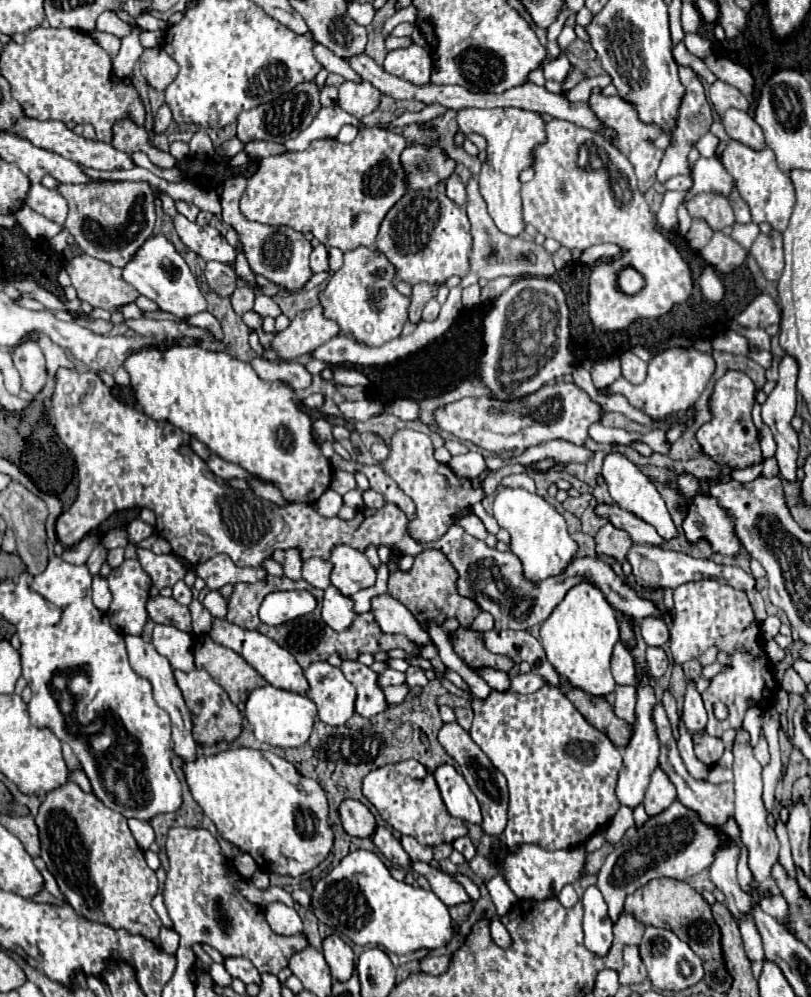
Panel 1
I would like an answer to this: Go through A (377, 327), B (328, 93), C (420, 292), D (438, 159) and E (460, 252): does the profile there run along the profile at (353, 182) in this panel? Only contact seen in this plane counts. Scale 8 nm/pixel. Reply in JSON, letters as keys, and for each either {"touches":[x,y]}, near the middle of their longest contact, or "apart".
{"A":{"touches":[358,247]},"B":"apart","C":"apart","D":{"touches":[402,167]},"E":{"touches":[385,216]}}

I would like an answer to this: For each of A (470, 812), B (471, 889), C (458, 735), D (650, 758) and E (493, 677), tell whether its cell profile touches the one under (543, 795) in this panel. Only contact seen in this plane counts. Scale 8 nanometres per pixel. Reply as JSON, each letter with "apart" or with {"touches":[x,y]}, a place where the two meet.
{"A":"apart","B":"apart","C":{"touches":[501,773]},"D":{"touches":[618,776]},"E":{"touches":[500,691]}}

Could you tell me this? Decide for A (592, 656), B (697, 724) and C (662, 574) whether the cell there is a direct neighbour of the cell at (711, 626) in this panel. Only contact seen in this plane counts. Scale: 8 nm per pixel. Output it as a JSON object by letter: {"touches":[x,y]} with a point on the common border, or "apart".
{"A":"apart","B":{"touches":[703,702]},"C":{"touches":[712,578]}}

